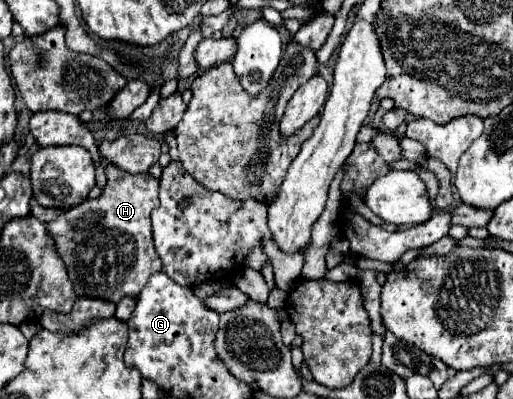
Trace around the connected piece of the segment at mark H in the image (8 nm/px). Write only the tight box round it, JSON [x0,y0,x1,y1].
[47,166,163,304]

